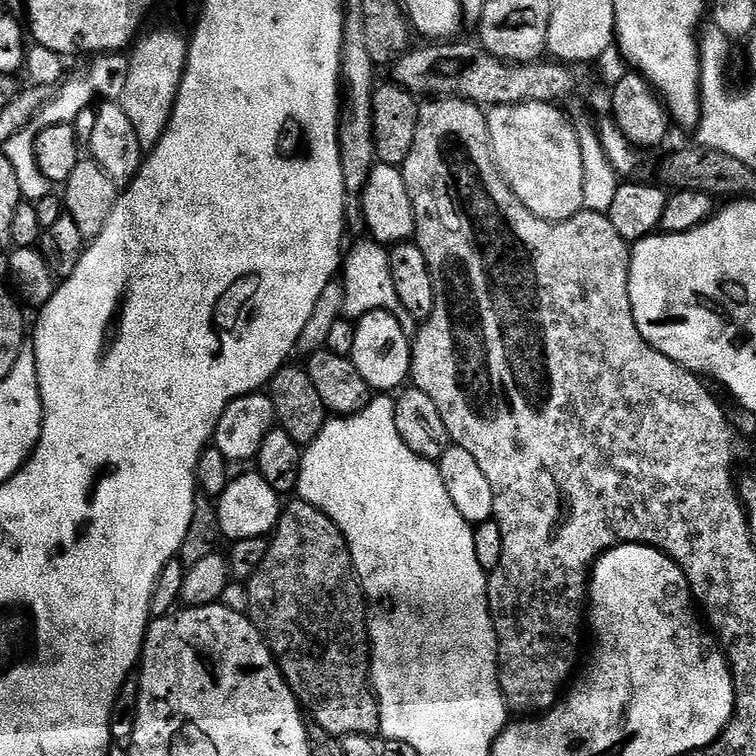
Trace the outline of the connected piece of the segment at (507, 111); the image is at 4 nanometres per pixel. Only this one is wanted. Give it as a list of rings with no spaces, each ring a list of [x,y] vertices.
[[[498,104],[487,113],[488,141],[498,170],[526,210],[551,221],[565,220],[584,208],[582,151],[575,127],[558,109],[556,104]]]

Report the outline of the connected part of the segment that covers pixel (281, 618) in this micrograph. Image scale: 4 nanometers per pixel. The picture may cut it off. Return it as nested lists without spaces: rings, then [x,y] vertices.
[[[292,499],[283,505],[280,520],[268,540],[268,555],[262,566],[258,566],[246,582],[249,592],[247,617],[271,650],[284,681],[318,726],[339,737],[346,734],[376,736],[380,731],[380,707],[370,679],[369,611],[356,569],[352,567],[348,543],[342,530],[338,530],[325,512],[305,500]]]

